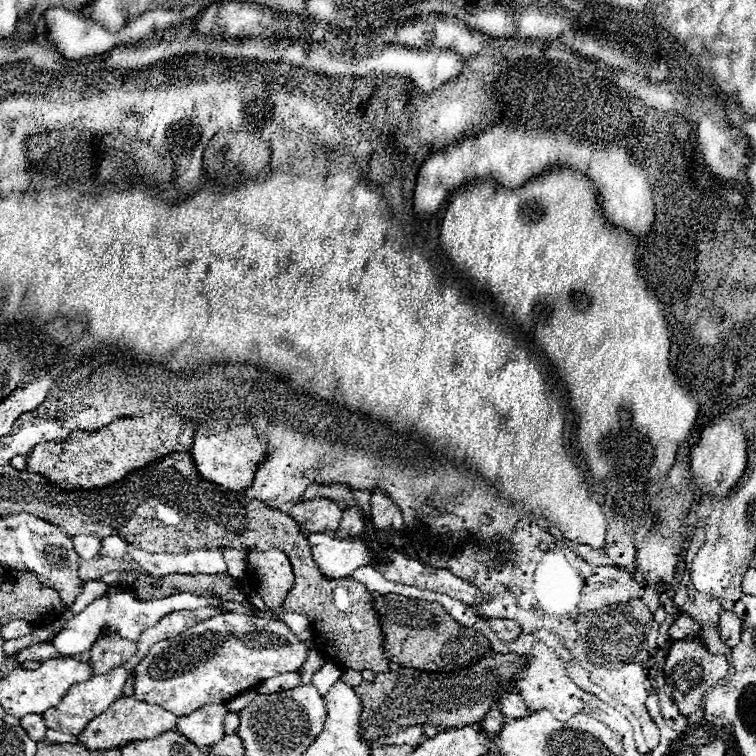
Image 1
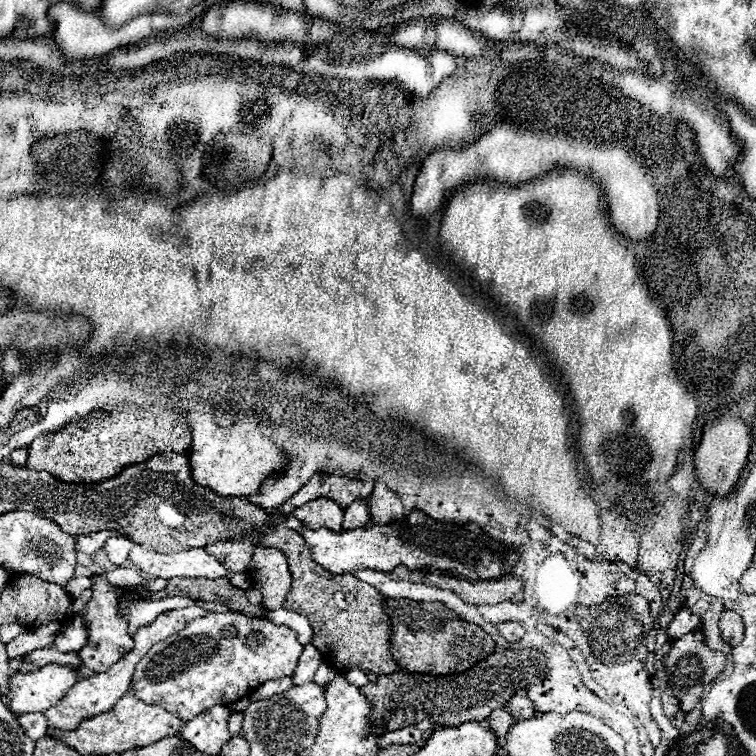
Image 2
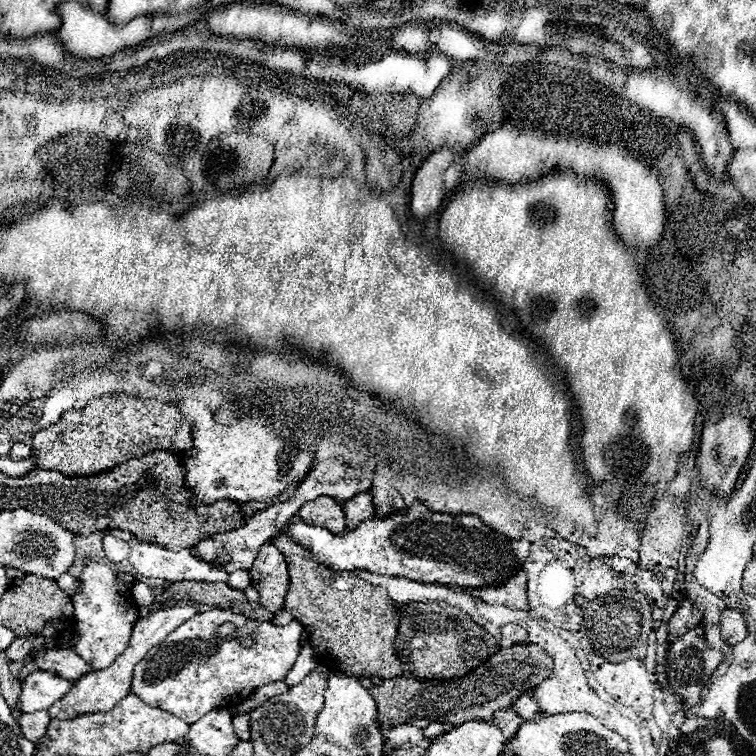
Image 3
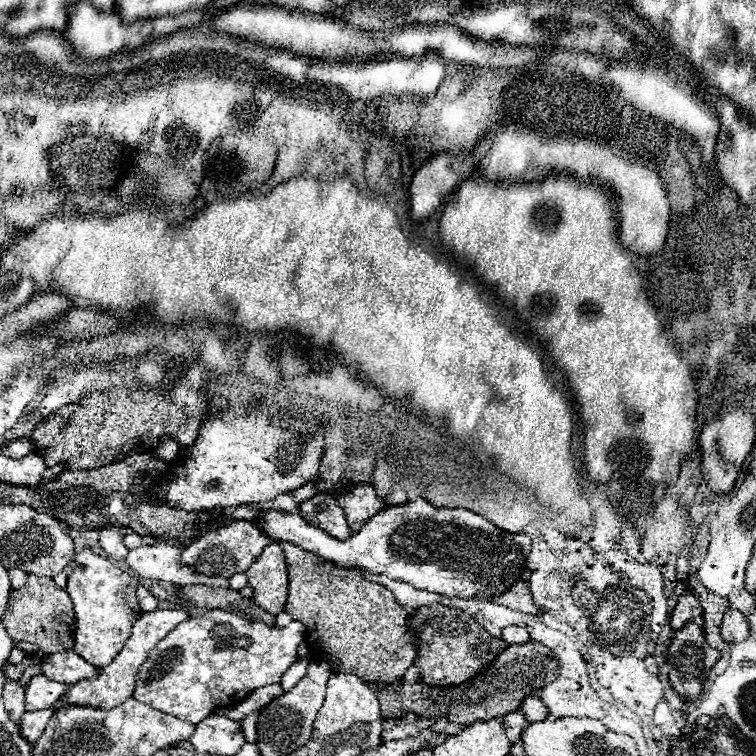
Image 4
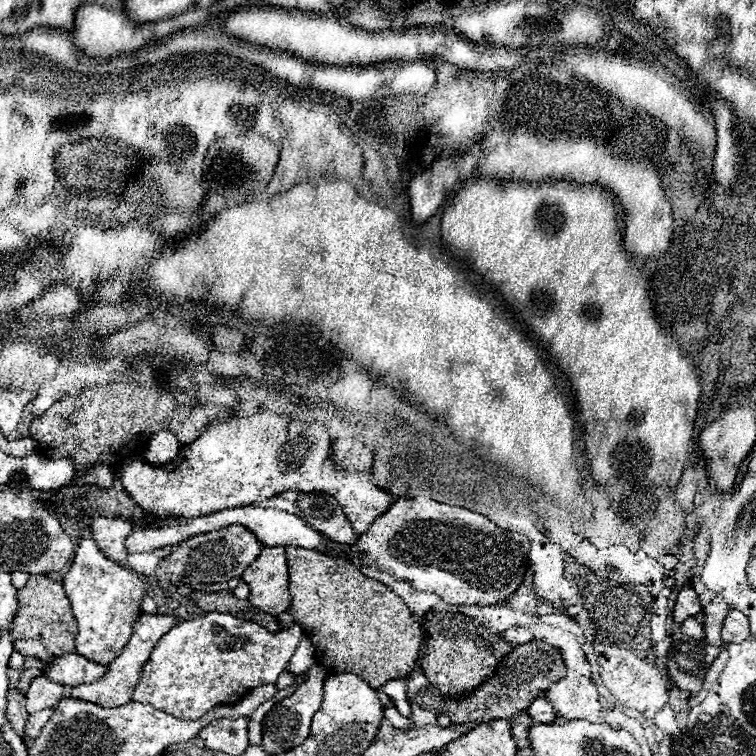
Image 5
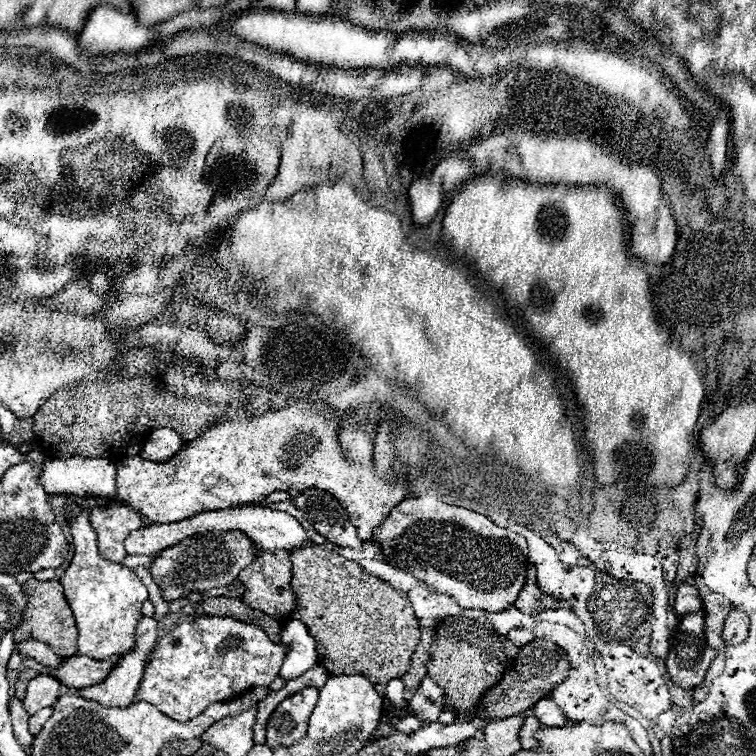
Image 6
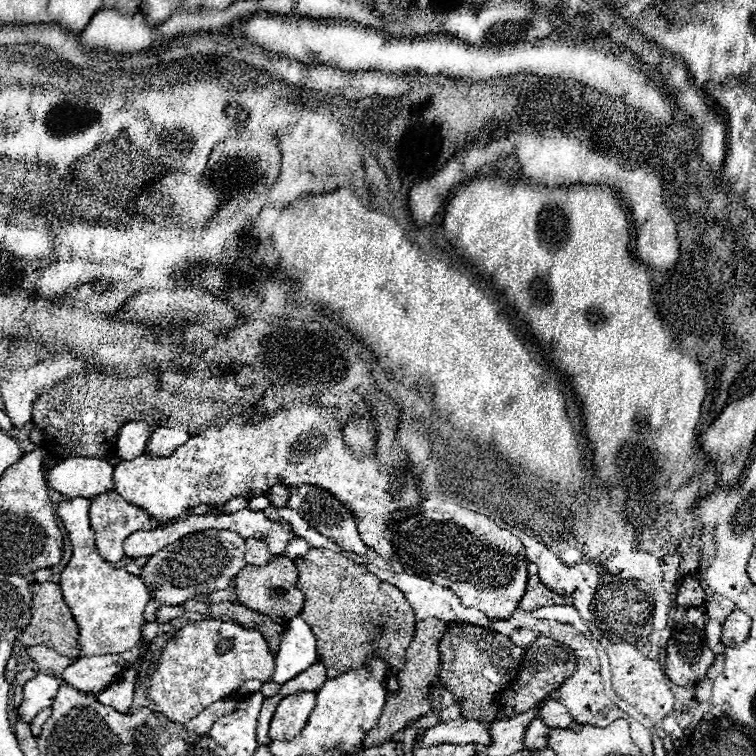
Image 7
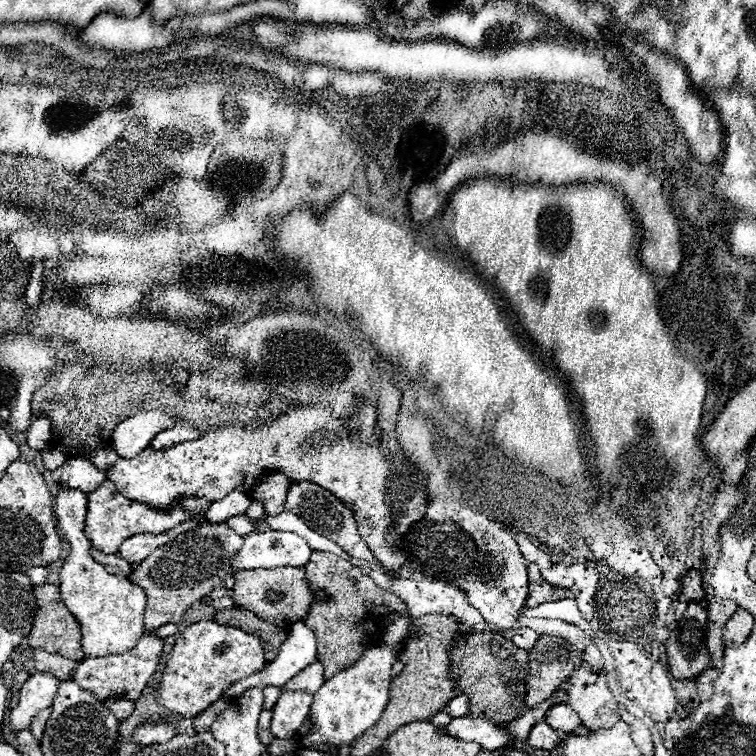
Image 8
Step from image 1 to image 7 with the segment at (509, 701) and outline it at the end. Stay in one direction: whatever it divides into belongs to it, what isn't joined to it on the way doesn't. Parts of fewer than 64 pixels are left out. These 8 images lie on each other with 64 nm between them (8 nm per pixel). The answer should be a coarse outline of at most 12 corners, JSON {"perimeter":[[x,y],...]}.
{"perimeter":[[544,702],[540,720],[570,728],[574,718],[560,702]]}

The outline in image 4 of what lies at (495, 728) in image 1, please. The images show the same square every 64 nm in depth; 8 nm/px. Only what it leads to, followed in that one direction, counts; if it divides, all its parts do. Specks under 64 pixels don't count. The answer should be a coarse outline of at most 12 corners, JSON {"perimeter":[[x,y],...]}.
{"perimeter":[[520,710],[506,714],[502,724],[514,744],[522,744],[528,724]]}

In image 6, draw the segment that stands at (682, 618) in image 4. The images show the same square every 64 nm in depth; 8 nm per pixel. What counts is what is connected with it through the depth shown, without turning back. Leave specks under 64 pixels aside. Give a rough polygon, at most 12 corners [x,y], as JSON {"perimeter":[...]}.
{"perimeter":[[682,584],[676,592],[674,612],[684,618],[702,610],[694,584]]}

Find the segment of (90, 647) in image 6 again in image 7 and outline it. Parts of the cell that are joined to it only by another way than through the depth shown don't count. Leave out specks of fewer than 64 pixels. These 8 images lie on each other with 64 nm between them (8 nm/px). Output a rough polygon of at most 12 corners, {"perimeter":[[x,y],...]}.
{"perimeter":[[90,500],[58,504],[72,544],[60,588],[82,656],[140,642],[150,594],[96,552]]}

